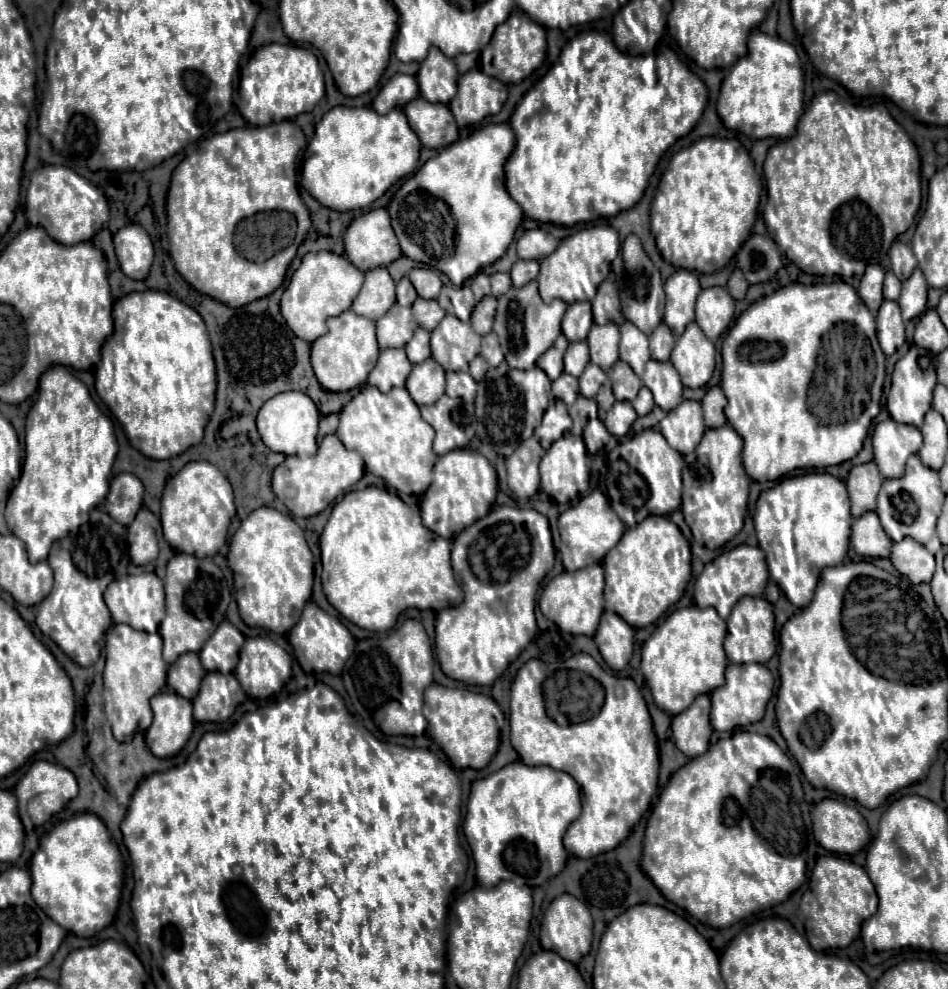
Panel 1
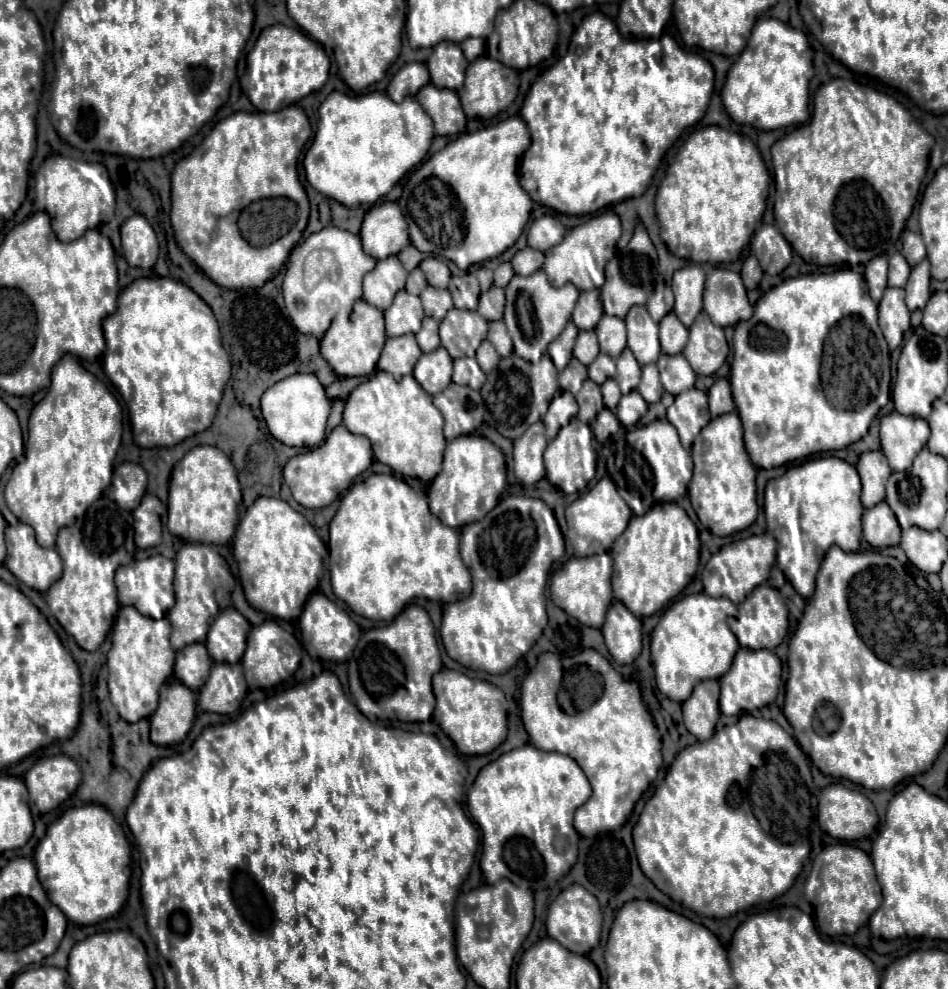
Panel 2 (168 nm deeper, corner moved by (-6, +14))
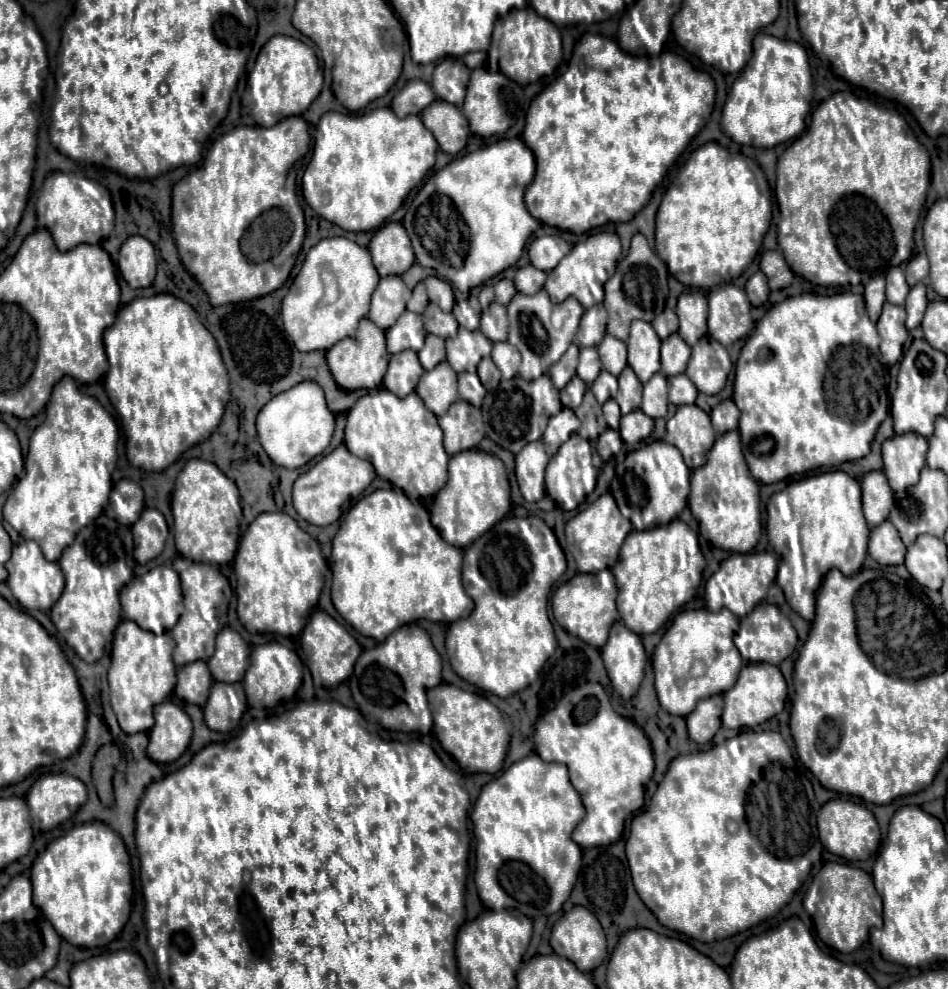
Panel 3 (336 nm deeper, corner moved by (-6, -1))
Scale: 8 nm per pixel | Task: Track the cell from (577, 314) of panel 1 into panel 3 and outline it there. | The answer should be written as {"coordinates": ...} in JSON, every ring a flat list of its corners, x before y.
{"coordinates":[[595,305,583,313,579,331,577,331,577,343,579,347,595,347,601,343,605,335,607,325,607,311,603,305]]}

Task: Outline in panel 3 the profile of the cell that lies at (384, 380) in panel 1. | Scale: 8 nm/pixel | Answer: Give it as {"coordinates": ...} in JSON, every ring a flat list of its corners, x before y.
{"coordinates":[[401,351,391,355,387,373,383,377,383,387,395,393,397,397,405,397,415,391,419,377,423,375,423,367,417,359,415,351]]}

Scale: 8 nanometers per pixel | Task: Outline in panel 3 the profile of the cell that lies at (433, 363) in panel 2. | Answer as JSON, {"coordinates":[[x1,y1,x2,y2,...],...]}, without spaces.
{"coordinates":[[441,361,435,369,423,373,423,379,419,379,419,387,415,391,427,409,435,415,443,415,449,405,457,401,457,373,447,361]]}

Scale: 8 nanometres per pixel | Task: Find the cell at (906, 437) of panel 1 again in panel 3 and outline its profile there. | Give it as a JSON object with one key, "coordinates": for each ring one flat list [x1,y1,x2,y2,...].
{"coordinates":[[917,433,893,435,883,443,885,475,893,491,903,491,919,481,919,471,925,465,927,439]]}

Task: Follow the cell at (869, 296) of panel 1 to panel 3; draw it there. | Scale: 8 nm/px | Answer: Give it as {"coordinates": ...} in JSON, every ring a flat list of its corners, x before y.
{"coordinates":[[877,275,875,279,869,279,869,283,865,285,865,305,873,323,879,319,883,303,885,303,885,277]]}

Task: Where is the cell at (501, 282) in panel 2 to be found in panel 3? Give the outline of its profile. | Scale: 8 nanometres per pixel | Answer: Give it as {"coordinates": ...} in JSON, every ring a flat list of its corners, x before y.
{"coordinates":[[501,279,495,283,495,301,497,303,507,305,515,293,517,293,517,289,515,289,513,281,509,281,509,279]]}

